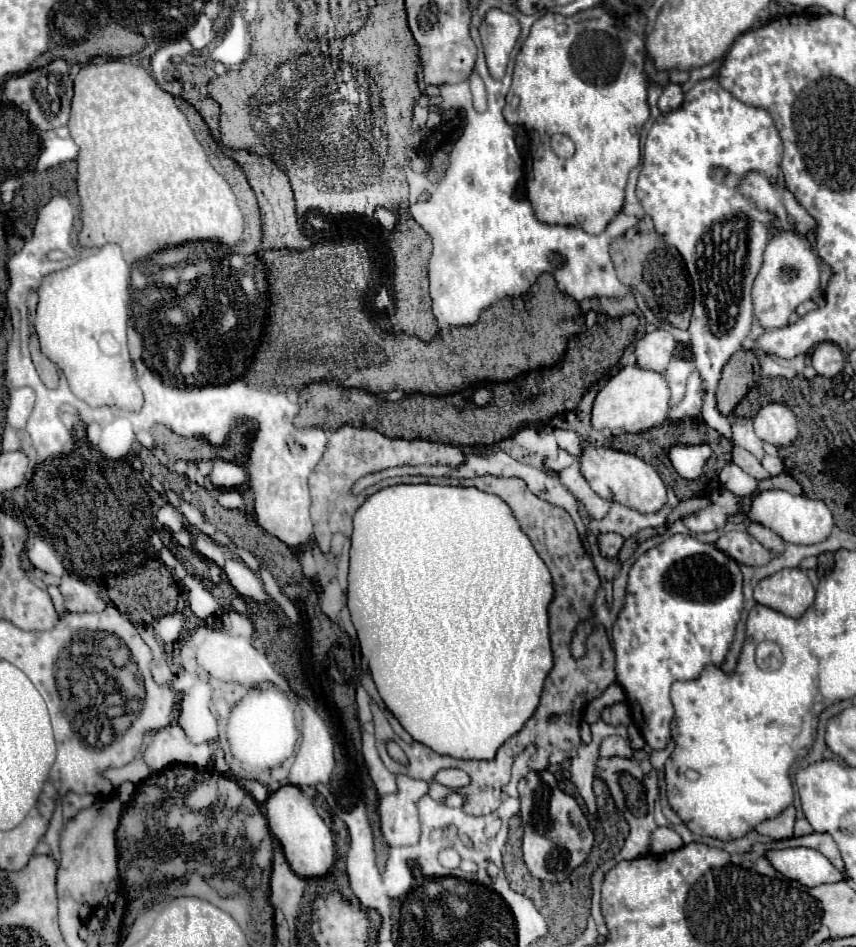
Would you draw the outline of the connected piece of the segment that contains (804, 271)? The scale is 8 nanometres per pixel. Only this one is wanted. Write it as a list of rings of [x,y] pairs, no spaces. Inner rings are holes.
[[[779,231],[775,233],[767,249],[763,253],[763,267],[755,279],[753,287],[753,303],[755,303],[755,317],[765,329],[785,327],[789,321],[789,315],[795,311],[795,307],[807,299],[813,299],[819,289],[819,261],[813,251],[813,247],[807,243],[803,235],[797,231]],[[785,269],[795,271],[795,277],[785,281]]]

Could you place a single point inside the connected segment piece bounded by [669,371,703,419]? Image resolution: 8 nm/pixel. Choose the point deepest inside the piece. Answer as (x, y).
(689, 408)

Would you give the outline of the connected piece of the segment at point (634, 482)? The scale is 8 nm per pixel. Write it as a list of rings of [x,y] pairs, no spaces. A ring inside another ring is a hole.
[[[587,443],[583,447],[579,463],[581,463],[581,475],[587,479],[591,489],[607,501],[623,503],[641,513],[659,511],[667,501],[667,489],[657,471],[631,453],[623,453],[611,447],[595,447],[593,443]]]

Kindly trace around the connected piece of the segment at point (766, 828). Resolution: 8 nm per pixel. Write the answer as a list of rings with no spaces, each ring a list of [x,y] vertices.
[[[787,807],[781,815],[767,819],[755,827],[759,835],[771,837],[771,839],[789,839],[793,837],[793,823],[795,823],[795,807]]]

